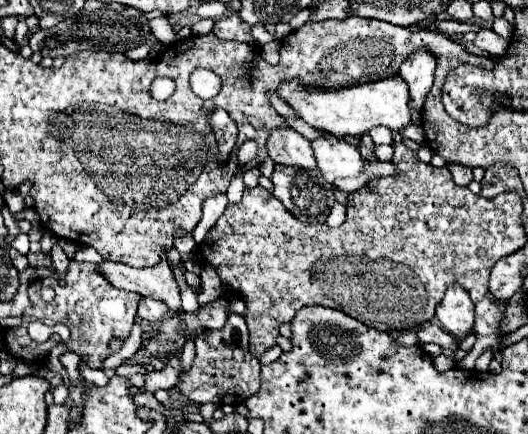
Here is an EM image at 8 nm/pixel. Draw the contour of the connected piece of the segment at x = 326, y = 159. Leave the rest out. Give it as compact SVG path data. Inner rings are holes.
M329 134L327 138L315 138L311 146L315 150L319 172L327 182L333 182L335 178L357 176L359 172L363 172L363 158L359 150L347 144L343 138Z

